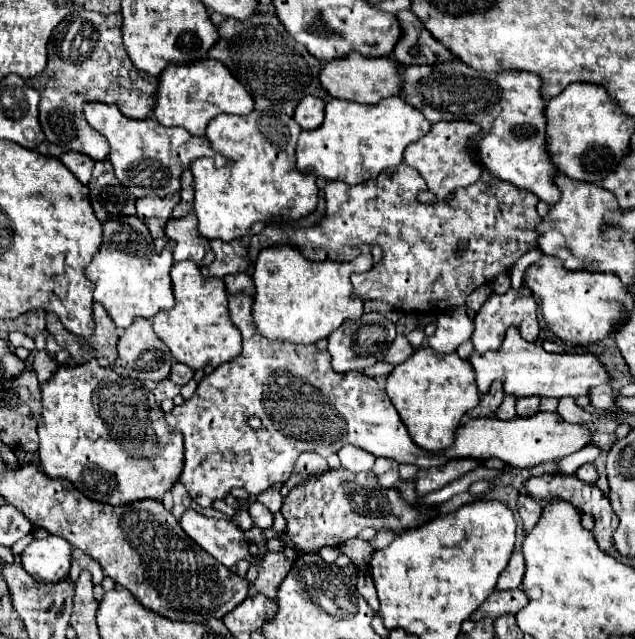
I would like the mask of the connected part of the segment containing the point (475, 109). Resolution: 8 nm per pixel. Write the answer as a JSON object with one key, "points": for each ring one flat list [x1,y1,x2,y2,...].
{"points":[[460,59,446,61,440,65,412,65,404,67,400,65,400,77,404,81,404,101,412,107,416,107,430,123,436,121,472,121,482,127,488,137,478,143,478,157,484,163,484,167,498,179,508,181,516,185,518,189,526,189,534,193,540,201,554,205,560,199,560,189,554,183,554,171,556,167,550,161,548,149,546,149,546,101,540,93,542,79,536,73,526,71,500,71,500,73,484,73,476,71,468,65,464,65]]}

